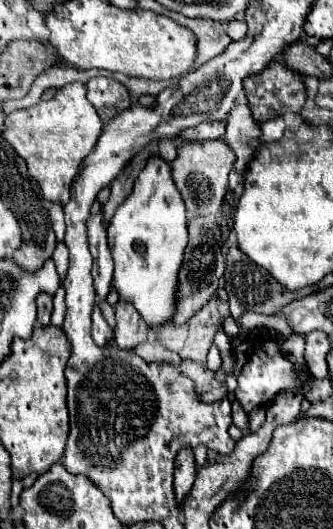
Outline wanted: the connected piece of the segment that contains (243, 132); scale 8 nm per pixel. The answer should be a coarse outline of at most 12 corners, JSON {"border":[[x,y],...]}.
{"border":[[247,105],[227,117],[223,141],[235,149],[235,169],[245,171],[261,145],[259,123]]}

